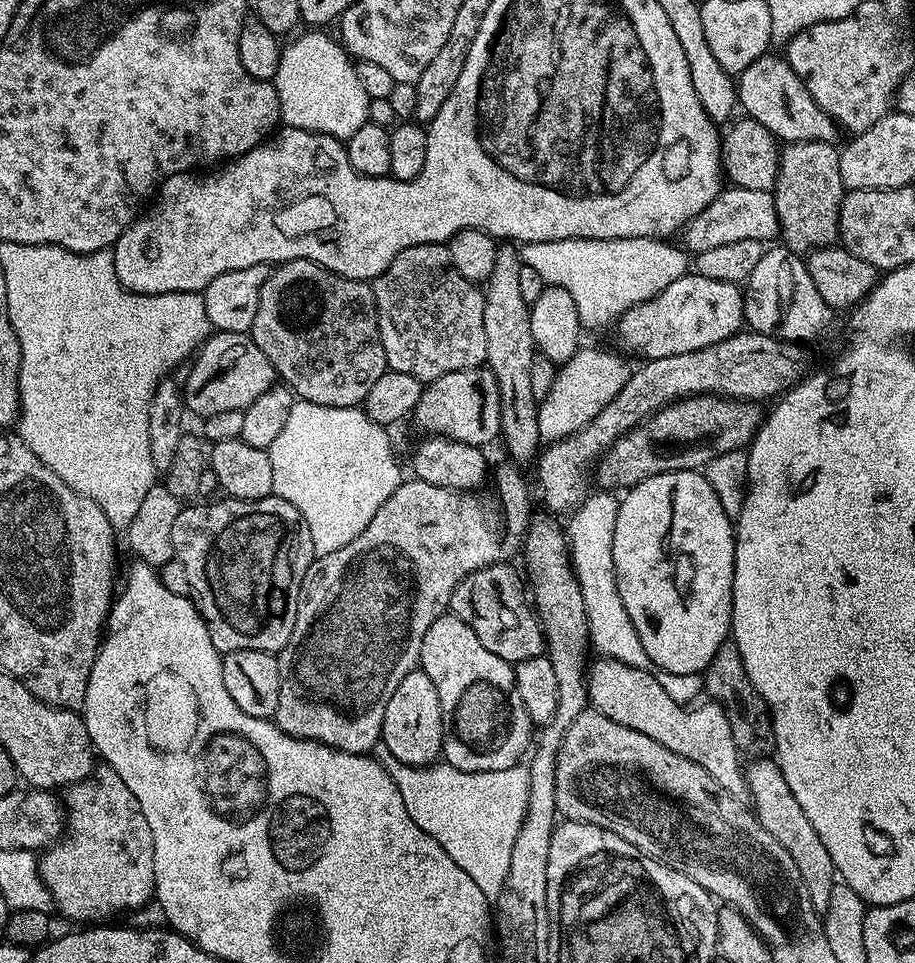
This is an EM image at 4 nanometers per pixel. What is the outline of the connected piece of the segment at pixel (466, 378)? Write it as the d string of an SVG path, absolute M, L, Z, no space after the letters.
M487 366L442 374L437 380L427 381L414 413L414 420L425 428L425 433L477 446L485 446L500 436L501 418L498 382Z

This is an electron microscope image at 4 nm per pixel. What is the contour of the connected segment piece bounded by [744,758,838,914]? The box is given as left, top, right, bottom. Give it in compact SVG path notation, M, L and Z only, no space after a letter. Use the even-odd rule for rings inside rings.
M752 758L747 762L749 764L744 772L744 780L748 783L749 794L752 795L750 807L756 814L756 820L764 827L766 834L771 834L786 849L786 854L794 858L794 866L798 866L798 874L802 874L806 882L806 894L810 894L814 910L823 914L830 906L830 894L838 883L836 867L830 853L826 846L822 846L822 838L818 838L814 826L810 826L806 810L798 806L798 798L794 798L794 790L790 790L779 763L772 758Z

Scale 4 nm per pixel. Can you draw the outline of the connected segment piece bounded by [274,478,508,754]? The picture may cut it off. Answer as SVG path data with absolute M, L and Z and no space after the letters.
M415 478L405 479L378 506L378 514L370 518L370 526L354 538L354 542L346 542L342 550L334 550L325 556L316 556L313 564L305 570L304 576L298 580L298 610L294 618L294 630L290 634L290 642L278 654L280 662L280 689L278 690L278 706L274 723L286 734L297 736L303 740L317 740L339 752L371 753L381 743L382 718L386 714L386 702L390 702L390 694L398 690L398 682L406 678L406 674L417 671L422 650L422 638L426 638L426 630L434 626L434 622L449 611L448 603L462 578L474 574L474 570L482 570L491 564L501 563L508 552L506 545L500 541L500 532L488 521L484 513L484 504L476 497L475 491L455 492L453 488L430 486L430 482L422 482Z

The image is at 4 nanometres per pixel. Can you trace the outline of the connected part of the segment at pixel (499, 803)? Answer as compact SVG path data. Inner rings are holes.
M386 747L378 752L380 765L387 770L390 778L406 802L410 818L474 878L482 894L496 897L506 882L510 870L510 853L514 850L514 838L522 830L522 822L528 809L530 774L523 763L506 770L489 772L467 772L458 770L446 762L437 762L422 768L403 764Z

